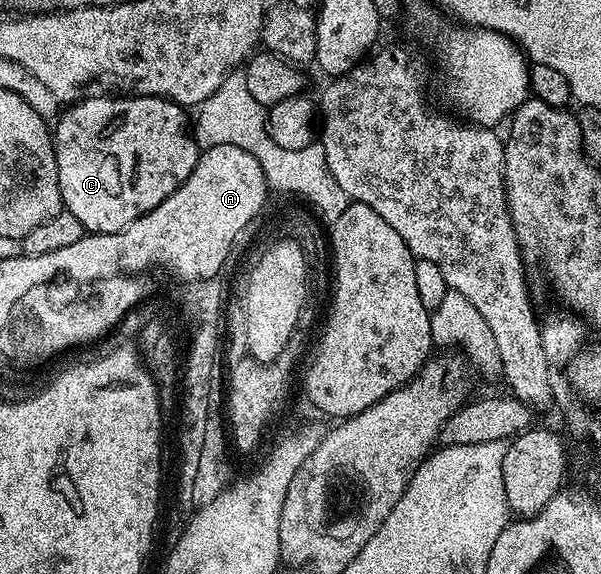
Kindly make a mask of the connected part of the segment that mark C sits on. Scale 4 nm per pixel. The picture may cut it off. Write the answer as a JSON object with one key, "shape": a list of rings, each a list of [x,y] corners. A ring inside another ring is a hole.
{"shape":[[[105,95],[69,104],[54,125],[58,187],[66,212],[74,215],[88,233],[117,233],[158,207],[196,166],[198,146],[190,132],[189,114],[184,113],[185,106],[165,97]]]}

